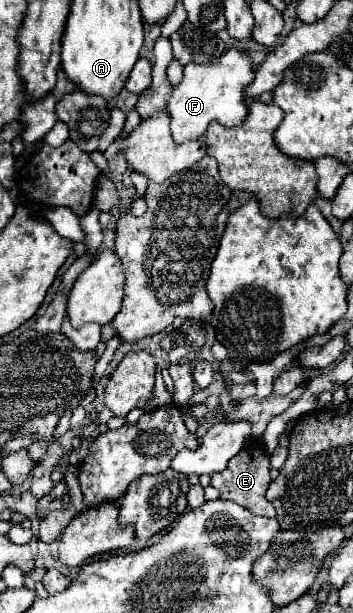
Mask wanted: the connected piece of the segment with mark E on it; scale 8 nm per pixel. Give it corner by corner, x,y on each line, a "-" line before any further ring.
248,440
244,444
244,448
240,450
240,454
236,454
236,458
232,458
228,462
228,468
222,470
220,474
212,474
212,486
220,490
220,498
222,500
232,500
244,508
248,508
250,512
254,514
260,514
260,516
276,516
276,510
274,506
266,500
266,488
268,484
272,482
270,478
270,464
268,464
268,452
264,450
264,444
256,442
256,440

